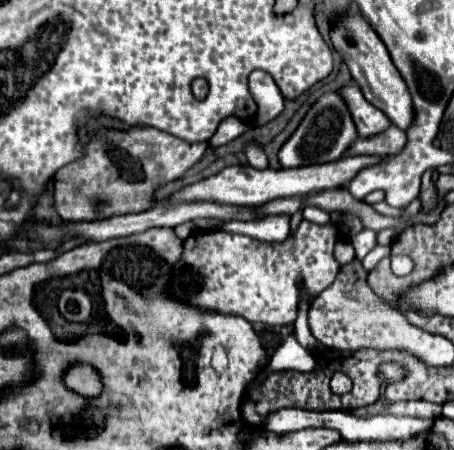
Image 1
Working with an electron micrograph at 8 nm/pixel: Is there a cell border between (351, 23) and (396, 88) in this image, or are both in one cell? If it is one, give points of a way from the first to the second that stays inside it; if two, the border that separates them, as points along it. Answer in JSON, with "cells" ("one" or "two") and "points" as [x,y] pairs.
{"cells":"one","points":[[374,48]]}

